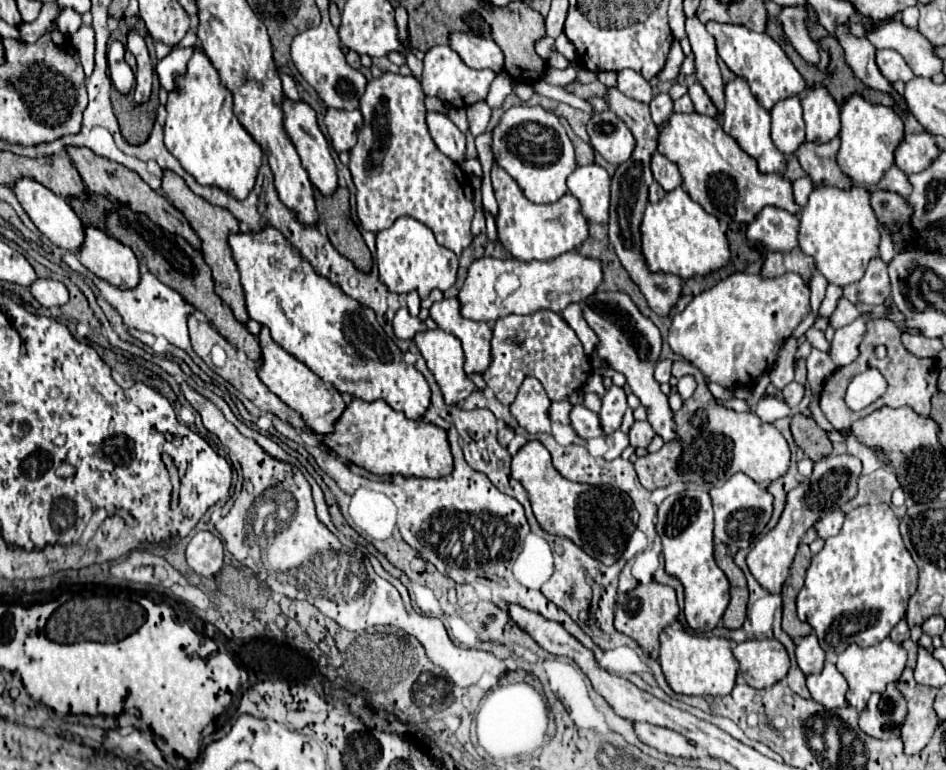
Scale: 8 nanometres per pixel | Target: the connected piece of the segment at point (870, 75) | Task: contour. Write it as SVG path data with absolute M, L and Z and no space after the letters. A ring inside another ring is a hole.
M840 27L840 29L836 31L836 37L838 37L838 41L840 41L840 45L842 45L844 53L846 53L846 61L848 61L848 65L852 67L854 75L856 75L862 83L866 83L868 87L878 89L878 91L884 91L884 93L890 93L890 95L900 103L900 107L908 113L908 107L906 107L904 101L894 93L890 81L886 81L886 79L882 77L882 73L878 71L876 61L874 61L874 55L876 55L874 45L872 45L868 39L856 39L856 37L848 35L848 31L846 31L844 27Z

